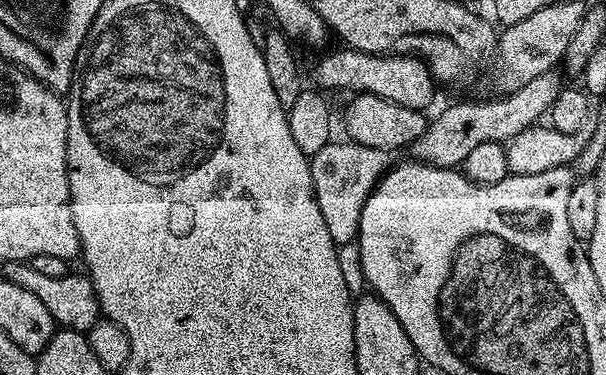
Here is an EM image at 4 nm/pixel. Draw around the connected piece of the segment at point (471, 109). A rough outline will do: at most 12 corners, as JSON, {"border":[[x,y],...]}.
{"border":[[557,69],[498,101],[461,101],[412,144],[423,165],[457,169],[479,143],[508,143],[550,112]]}

